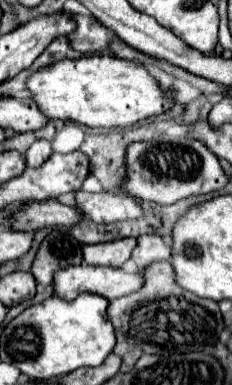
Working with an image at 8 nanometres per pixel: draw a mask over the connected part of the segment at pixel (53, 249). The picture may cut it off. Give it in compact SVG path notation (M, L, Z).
M48 236L36 254L36 260L32 264L32 274L38 284L48 286L52 284L58 268L74 266L80 262L82 262L82 246L76 238Z

